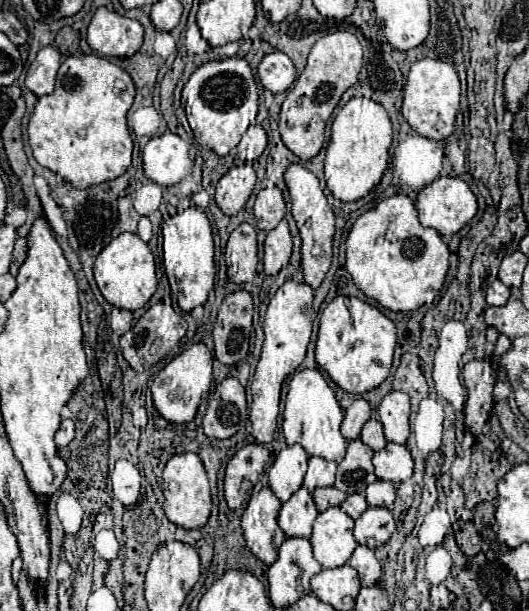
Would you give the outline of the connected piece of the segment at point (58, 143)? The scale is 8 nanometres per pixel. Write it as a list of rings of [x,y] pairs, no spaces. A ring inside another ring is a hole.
[[[97,54],[69,56],[57,72],[55,90],[49,96],[39,98],[27,126],[29,144],[33,148],[35,160],[51,172],[59,174],[65,182],[71,182],[79,190],[87,190],[91,186],[119,178],[131,166],[133,142],[129,138],[127,128],[127,110],[133,104],[133,96],[135,86],[131,82],[131,76],[117,64]]]

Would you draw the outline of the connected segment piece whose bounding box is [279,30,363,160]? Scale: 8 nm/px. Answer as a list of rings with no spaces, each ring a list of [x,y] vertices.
[[[347,30],[329,32],[327,36],[319,38],[309,52],[307,66],[295,84],[287,90],[287,98],[281,106],[279,114],[279,134],[283,144],[299,158],[311,160],[319,154],[325,142],[325,124],[337,106],[341,94],[357,82],[361,70],[363,50],[355,34]]]

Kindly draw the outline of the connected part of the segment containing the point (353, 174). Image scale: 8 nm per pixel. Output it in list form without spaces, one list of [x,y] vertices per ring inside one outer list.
[[[351,98],[343,108],[339,108],[325,154],[325,180],[331,194],[337,200],[353,202],[377,186],[389,164],[391,140],[391,120],[381,104],[369,98]]]

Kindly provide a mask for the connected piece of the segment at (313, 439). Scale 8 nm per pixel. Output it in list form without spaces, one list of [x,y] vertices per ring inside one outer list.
[[[319,370],[295,372],[287,388],[285,410],[283,410],[283,434],[287,444],[301,444],[309,456],[319,456],[339,464],[347,448],[347,440],[339,430],[341,422],[343,422],[343,410],[323,374]]]

